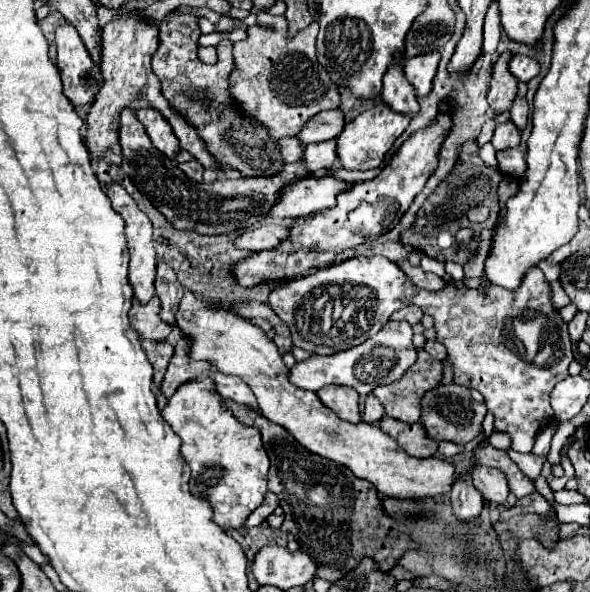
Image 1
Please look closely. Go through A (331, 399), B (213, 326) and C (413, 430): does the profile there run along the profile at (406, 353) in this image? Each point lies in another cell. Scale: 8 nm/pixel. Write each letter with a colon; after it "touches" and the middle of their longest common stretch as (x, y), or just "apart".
A: touches (340, 386)
B: touches (297, 385)
C: apart

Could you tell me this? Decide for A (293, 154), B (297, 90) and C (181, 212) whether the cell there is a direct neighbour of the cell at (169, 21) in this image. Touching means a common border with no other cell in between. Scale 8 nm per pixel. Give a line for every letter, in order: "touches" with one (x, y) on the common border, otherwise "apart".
A: touches (280, 152)
B: touches (237, 101)
C: touches (265, 176)

